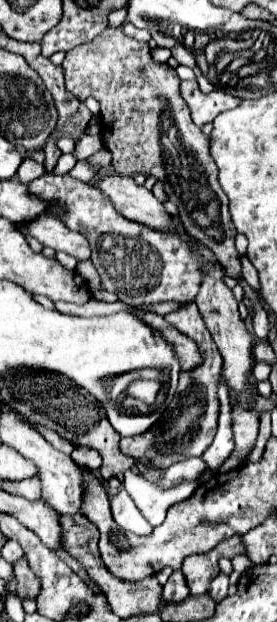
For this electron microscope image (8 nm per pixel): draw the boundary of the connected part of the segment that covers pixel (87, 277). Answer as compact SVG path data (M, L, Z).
M91 260L80 262L75 271L82 277L85 284L94 288L101 288L100 276Z

